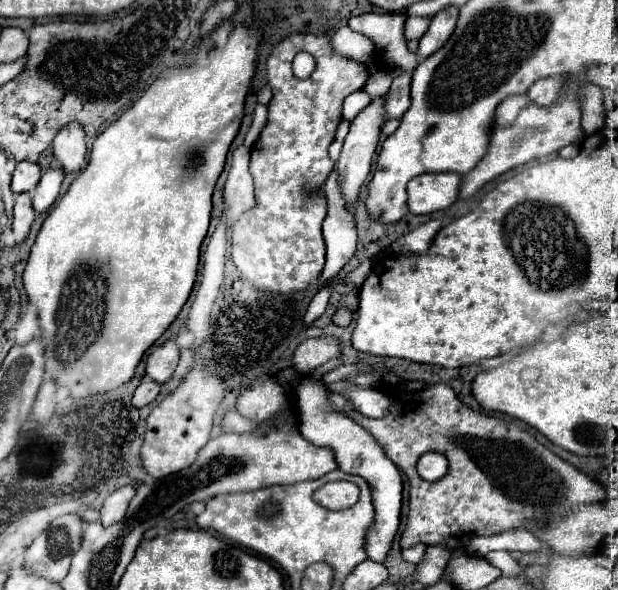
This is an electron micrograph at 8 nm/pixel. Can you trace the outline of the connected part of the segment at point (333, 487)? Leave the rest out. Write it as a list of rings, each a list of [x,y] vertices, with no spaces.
[[[333,481],[327,483],[325,487],[317,489],[313,493],[313,499],[333,511],[341,511],[341,509],[349,509],[355,505],[355,499],[359,495],[359,489],[353,483],[345,483],[345,481]]]

